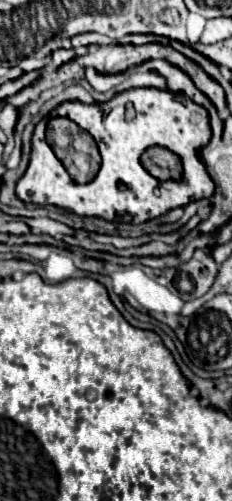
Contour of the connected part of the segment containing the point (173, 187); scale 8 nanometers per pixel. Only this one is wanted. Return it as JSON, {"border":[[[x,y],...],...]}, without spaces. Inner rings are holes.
{"border":[[[132,88],[116,94],[106,104],[88,106],[82,102],[64,102],[50,114],[50,117],[57,116],[76,120],[80,128],[92,134],[102,152],[102,168],[98,176],[88,184],[72,182],[63,164],[46,142],[45,133],[49,121],[46,117],[34,129],[30,164],[16,184],[16,194],[24,202],[42,206],[52,204],[78,216],[96,216],[108,222],[118,222],[124,214],[128,214],[132,222],[142,224],[174,208],[184,208],[194,200],[210,198],[214,194],[214,182],[200,158],[202,148],[210,142],[212,136],[210,118],[208,112],[202,106],[194,104],[186,94],[174,94],[170,90],[158,88]],[[152,146],[168,148],[170,152],[176,152],[180,156],[184,164],[182,182],[160,182],[144,170],[140,156]]]}

